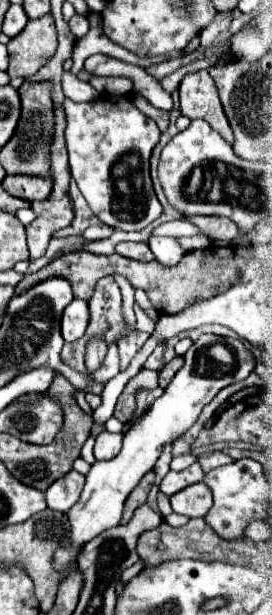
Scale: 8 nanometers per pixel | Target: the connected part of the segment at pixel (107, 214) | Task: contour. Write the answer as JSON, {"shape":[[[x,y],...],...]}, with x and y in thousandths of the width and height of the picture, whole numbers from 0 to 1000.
{"shape":[[[368,154],[346,164],[324,167],[272,167],[257,161],[235,164],[235,180],[243,180],[243,242],[250,242],[250,259],[257,259],[257,281],[324,327],[331,340],[360,356],[390,356],[390,366],[434,369],[449,376],[515,376],[537,366],[551,366],[566,356],[596,350],[596,333],[566,314],[559,291],[551,291],[551,252],[559,242],[581,236],[588,226],[588,210],[574,210],[566,197],[537,190],[485,164],[471,154],[449,158],[397,158]]]}

